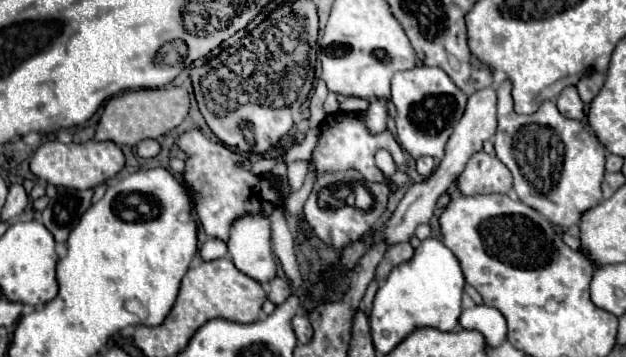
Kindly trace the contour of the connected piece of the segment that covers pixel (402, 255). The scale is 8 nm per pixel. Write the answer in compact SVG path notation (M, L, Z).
M409 242L393 244L393 246L387 250L387 254L383 256L383 262L377 266L377 274L375 274L377 280L385 280L387 274L391 272L391 268L397 266L397 264L401 264L401 262L407 262L407 260L411 258L411 254L413 254L413 248L411 248Z

